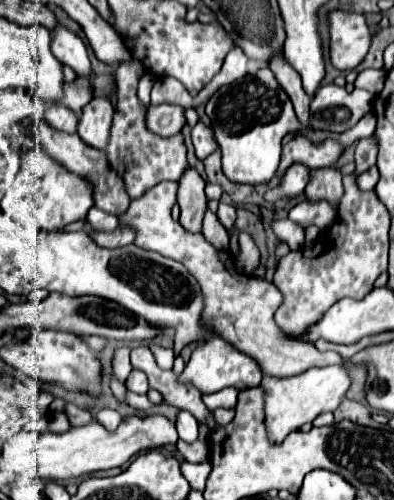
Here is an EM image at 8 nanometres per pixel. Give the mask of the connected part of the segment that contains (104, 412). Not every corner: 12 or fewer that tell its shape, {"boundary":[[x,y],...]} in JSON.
{"boundary":[[101,409],[101,425],[117,429],[123,417],[113,409]]}

